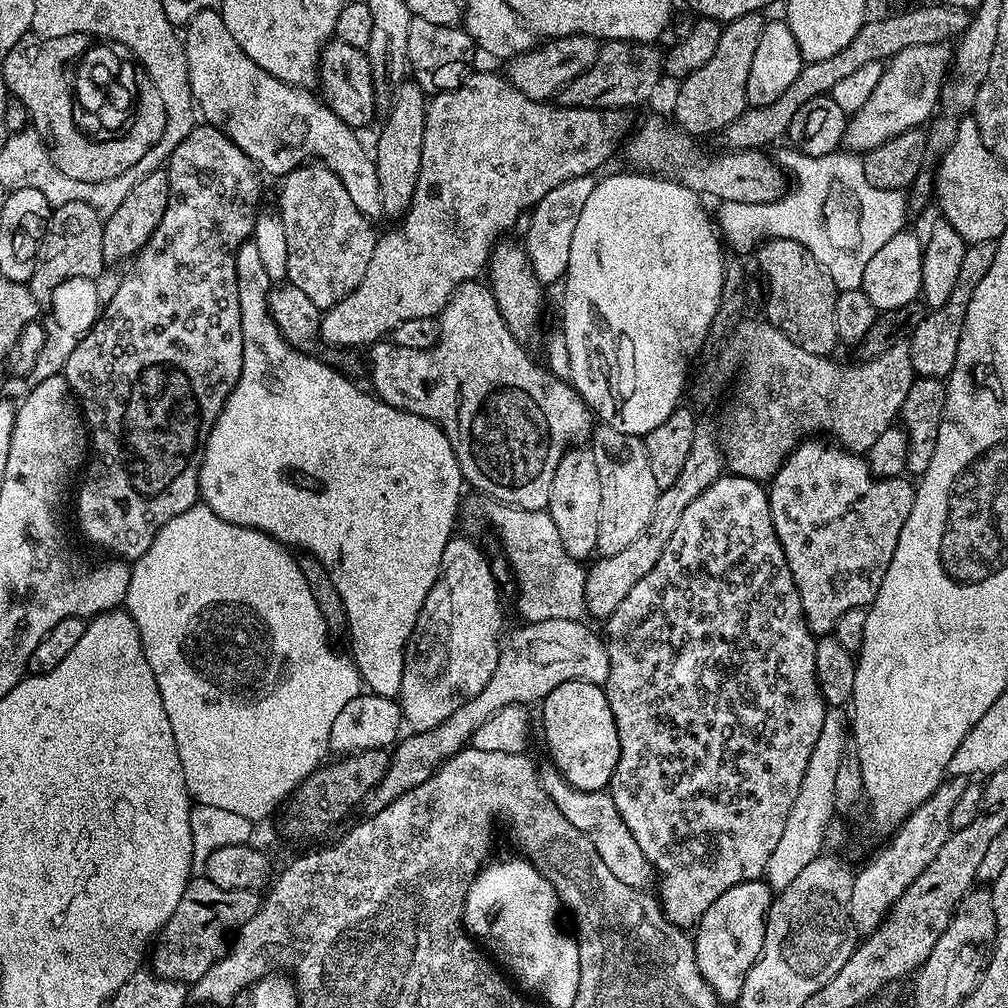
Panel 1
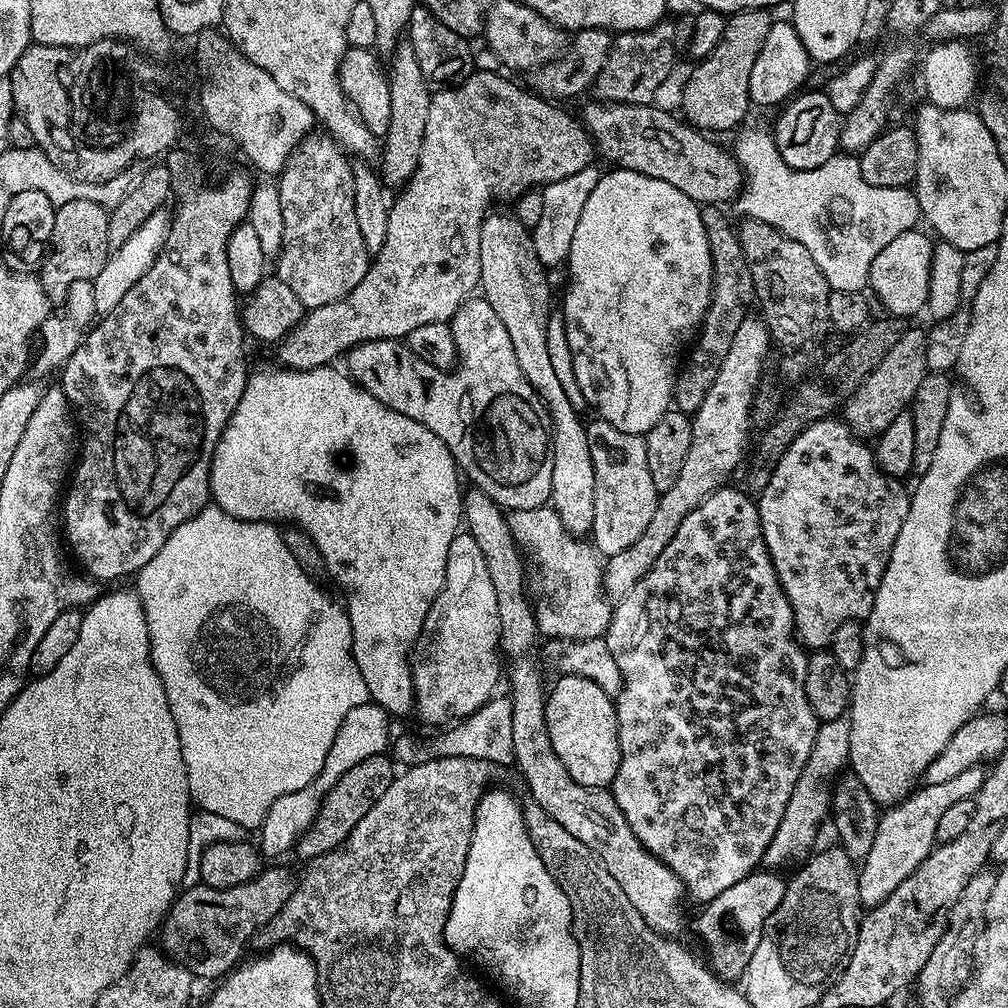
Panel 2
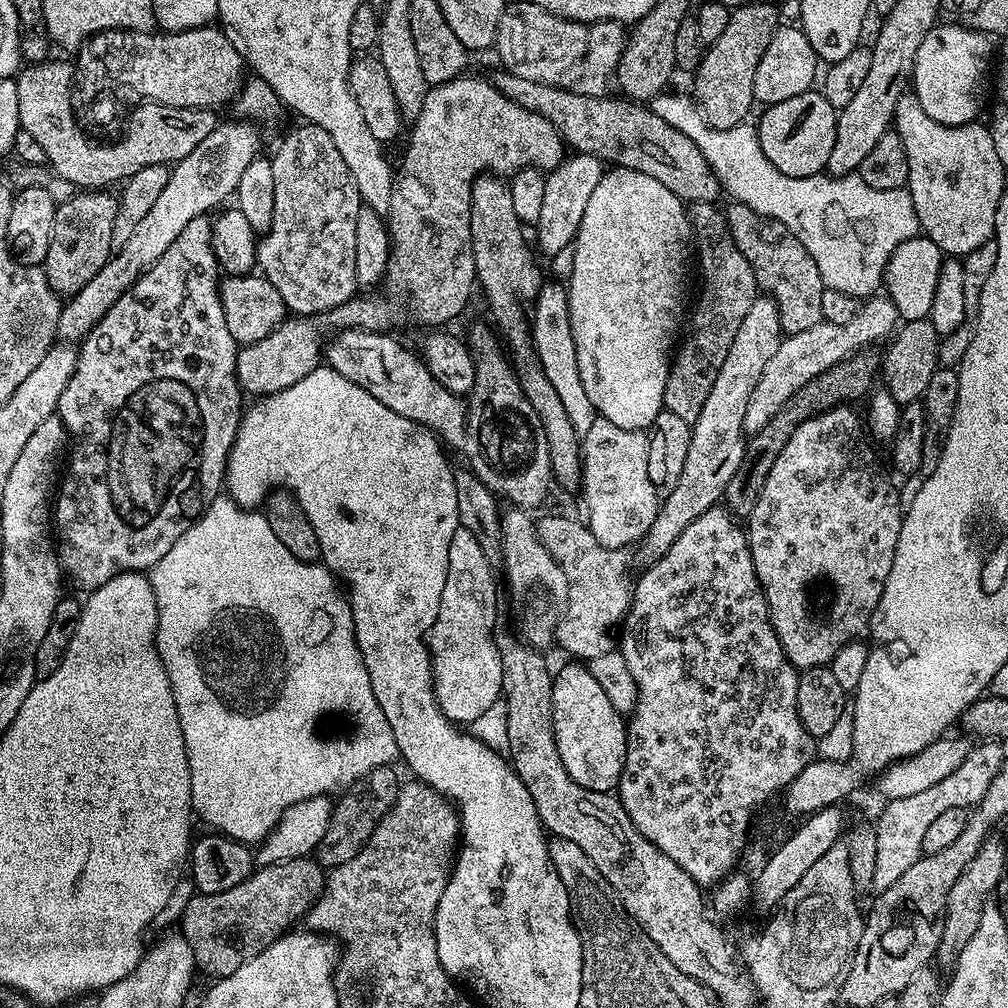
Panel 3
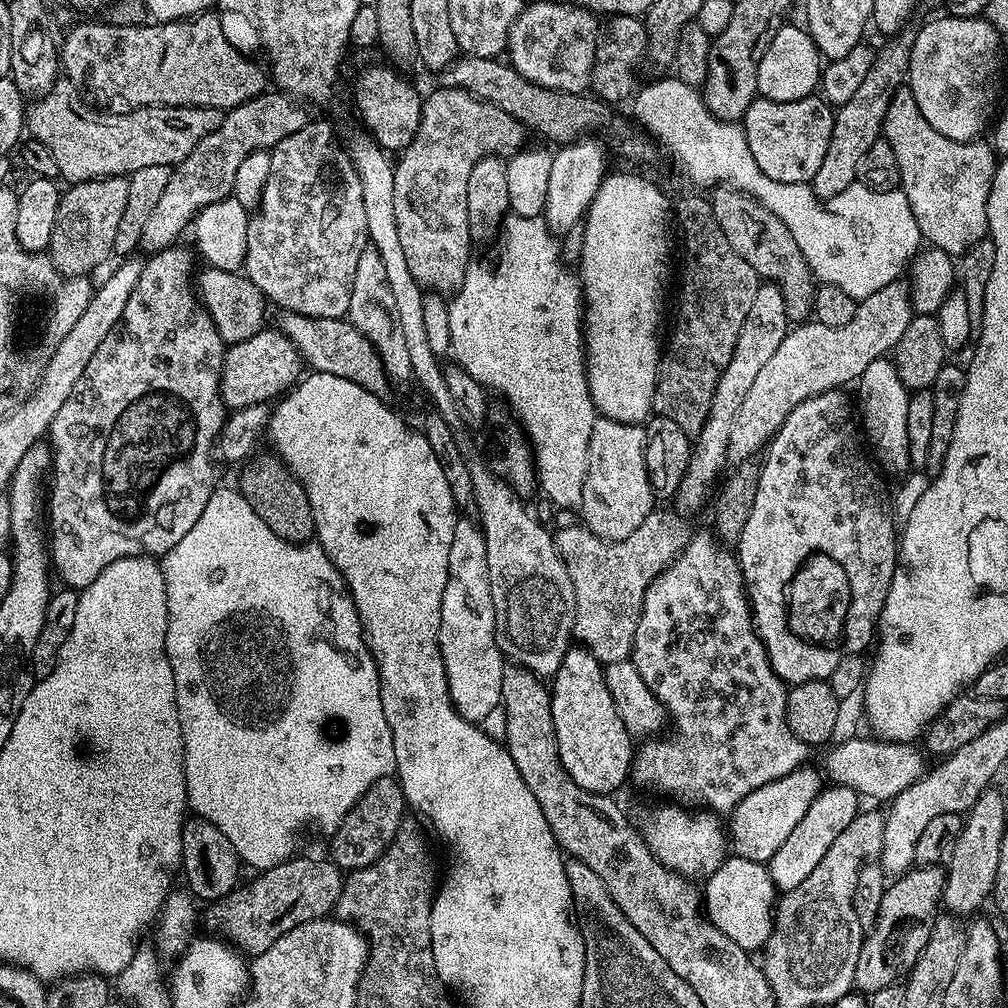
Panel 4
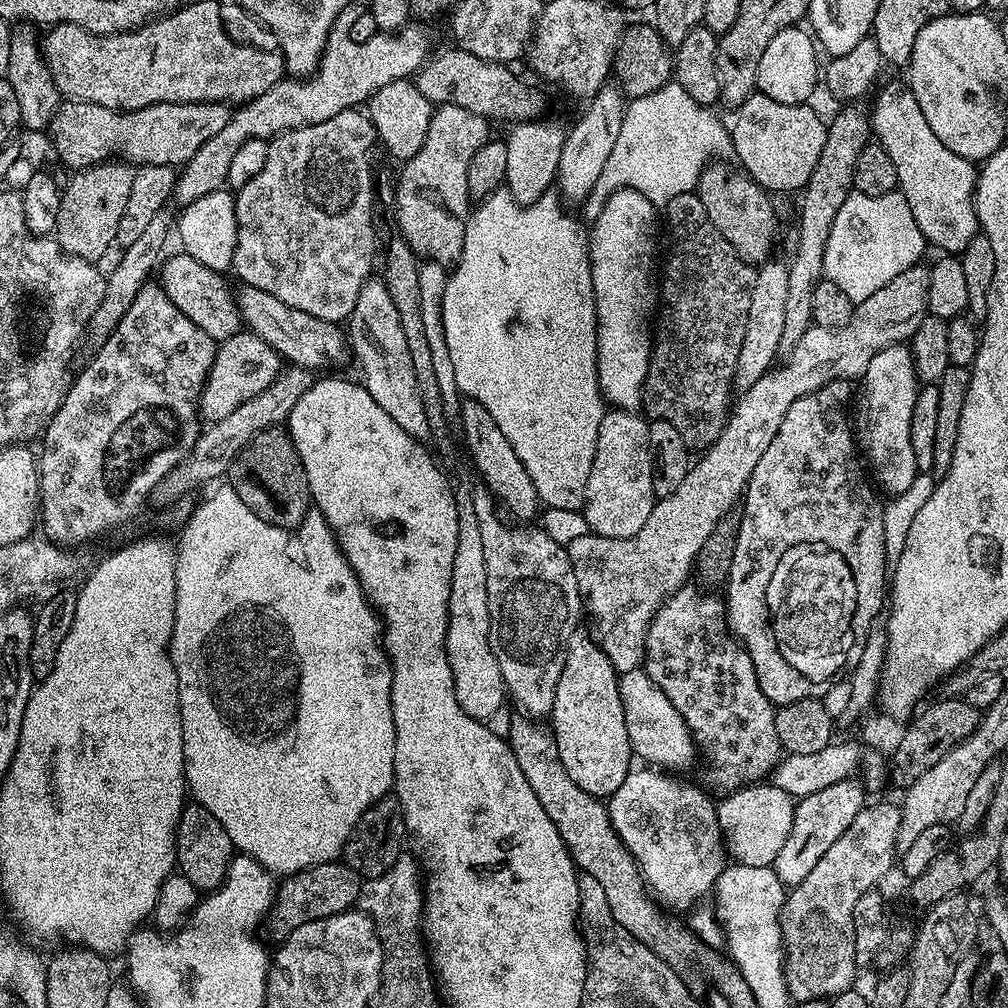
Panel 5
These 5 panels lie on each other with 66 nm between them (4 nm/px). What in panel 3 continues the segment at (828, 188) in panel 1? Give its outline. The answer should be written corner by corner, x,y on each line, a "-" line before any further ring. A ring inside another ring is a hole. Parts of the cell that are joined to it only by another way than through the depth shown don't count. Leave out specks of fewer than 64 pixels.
665,90
650,101
652,112
658,114
662,122
670,122
674,130
686,134
686,138
690,138
690,142
698,146
702,158
706,158
719,180
721,189
727,195
729,192
735,203
750,206
750,210
754,210
758,215
769,216
782,222
782,226
786,226
786,230
790,230
790,234
794,234
794,238
798,238
798,242
806,246
810,258
814,258
814,266
818,266
818,274
822,274
825,288
842,290
842,294
857,298
868,298
881,287
884,268
894,250
898,250
902,242
914,238
920,232
918,214
914,214
914,202
907,187
898,190
874,190
874,186
866,186
866,182
858,174
821,174
790,178
790,174
782,174
769,162
766,154
762,154
755,123
745,122
729,128
712,128
704,121
704,115
696,107
695,99
691,95
683,96
680,92
672,91

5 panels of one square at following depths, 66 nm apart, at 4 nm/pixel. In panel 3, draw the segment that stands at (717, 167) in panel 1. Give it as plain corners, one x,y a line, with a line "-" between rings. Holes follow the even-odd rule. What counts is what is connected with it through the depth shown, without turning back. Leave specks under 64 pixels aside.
497,72
497,76
494,76
496,88
502,90
506,98
518,102
518,106
534,110
534,114
542,114
542,118
556,127
561,140
577,153
596,156
608,166
650,174
650,178
658,178
666,190
689,205
698,202
710,204
719,201
719,196
722,196
720,182
706,158
702,158
698,146
694,146
686,134
674,130
670,122
662,122
662,118
658,118
651,107
627,98
615,100
612,94
587,96
564,86
530,82
530,78
518,78
518,74
513,72

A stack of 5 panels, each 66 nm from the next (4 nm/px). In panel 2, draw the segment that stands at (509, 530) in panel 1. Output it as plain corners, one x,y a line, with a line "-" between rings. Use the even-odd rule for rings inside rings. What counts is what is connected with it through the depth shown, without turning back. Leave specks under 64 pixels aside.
550,506
509,511
507,520
514,540
525,553
532,555
544,579
544,593
534,604
539,635
557,636
560,642
601,639
612,620
613,605
604,590
600,553
587,539
570,535

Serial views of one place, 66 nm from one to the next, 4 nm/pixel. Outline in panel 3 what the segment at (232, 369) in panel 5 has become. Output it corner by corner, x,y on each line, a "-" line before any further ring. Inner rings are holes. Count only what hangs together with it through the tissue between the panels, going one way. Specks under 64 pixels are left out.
368,294
365,300
353,298
334,310
322,312
319,316
298,316
285,318
266,338
258,342
245,344
236,353
236,381
241,389
252,398
269,396
275,392
294,386
306,374
321,367
322,349
327,345
333,333
344,332
347,328
362,328
365,332
383,333
388,324
388,308
380,300
374,300

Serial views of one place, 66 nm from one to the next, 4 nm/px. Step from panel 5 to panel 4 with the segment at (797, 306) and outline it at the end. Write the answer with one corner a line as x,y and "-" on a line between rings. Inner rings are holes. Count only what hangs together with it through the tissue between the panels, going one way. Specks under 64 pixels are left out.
908,34
889,39
885,43
888,45
876,52
874,66
870,66
866,79
859,84
858,91
851,96
850,102
835,109
830,146
826,149
826,158
822,158
822,166
818,166
818,174
814,174
810,185
813,194
820,200
834,198
842,190
846,190
846,186
857,183
858,162
862,162
866,150
870,150
870,146
874,146
874,142
881,139
886,110
890,110
894,94
899,88
905,87
912,39

